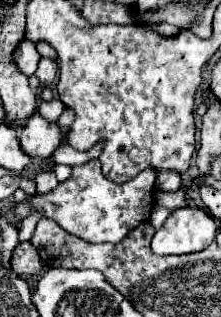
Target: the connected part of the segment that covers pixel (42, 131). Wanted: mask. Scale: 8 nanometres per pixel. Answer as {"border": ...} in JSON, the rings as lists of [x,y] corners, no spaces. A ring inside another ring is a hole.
{"border":[[[35,112],[21,132],[21,144],[25,152],[31,152],[35,160],[43,160],[43,156],[51,156],[57,146],[63,142],[63,132],[57,124],[49,124],[39,112]]]}

